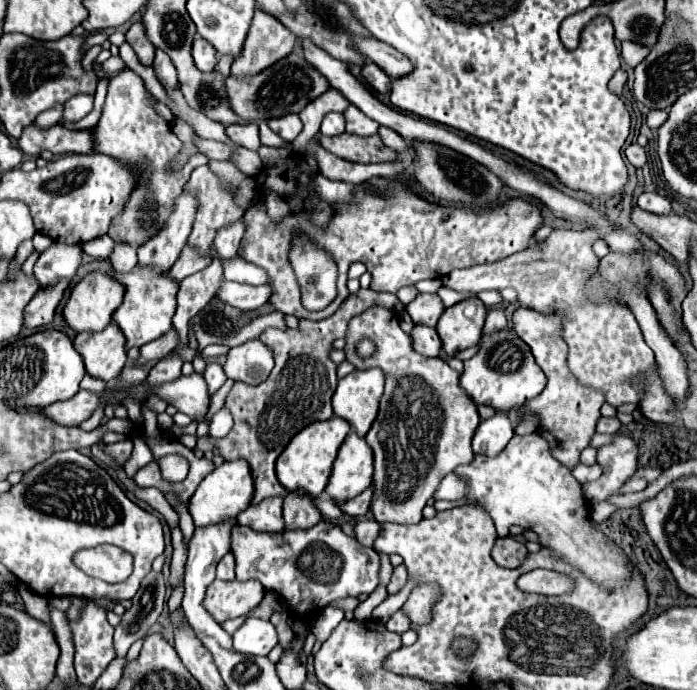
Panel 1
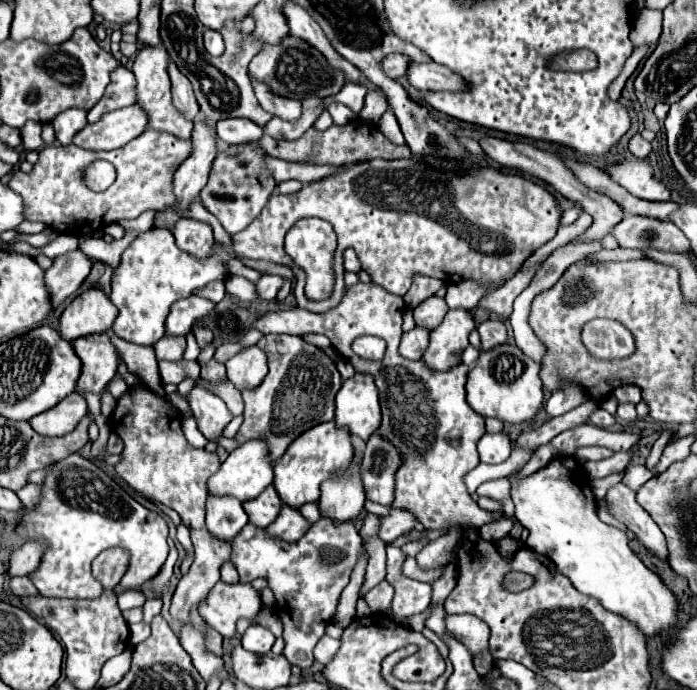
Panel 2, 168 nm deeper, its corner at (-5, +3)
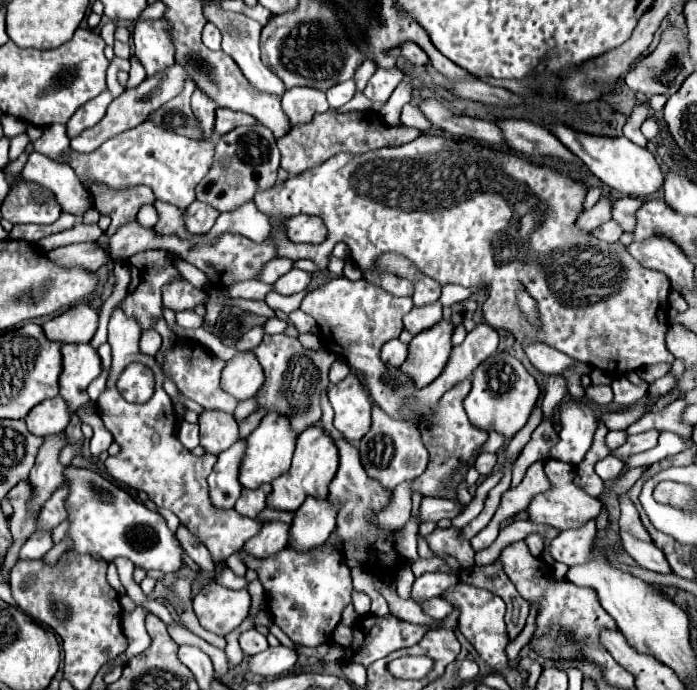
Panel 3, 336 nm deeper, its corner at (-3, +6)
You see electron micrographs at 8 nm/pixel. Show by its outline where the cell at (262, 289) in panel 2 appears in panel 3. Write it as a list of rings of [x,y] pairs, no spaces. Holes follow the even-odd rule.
[[[291,269],[287,275],[283,275],[275,283],[275,291],[281,293],[281,295],[293,295],[293,293],[299,293],[299,291],[307,289],[311,279],[313,279],[313,273],[303,271],[303,269]]]

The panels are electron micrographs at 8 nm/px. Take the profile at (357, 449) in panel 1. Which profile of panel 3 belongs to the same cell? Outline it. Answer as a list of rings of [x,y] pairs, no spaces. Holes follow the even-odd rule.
[[[305,499],[291,521],[287,547],[305,553],[323,545],[335,527],[335,513],[337,507],[333,507],[327,499]]]

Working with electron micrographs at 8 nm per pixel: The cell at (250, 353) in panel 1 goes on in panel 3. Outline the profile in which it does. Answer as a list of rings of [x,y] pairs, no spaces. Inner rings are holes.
[[[251,351],[239,353],[235,359],[227,361],[223,375],[221,375],[223,391],[235,397],[237,401],[255,397],[263,383],[265,383],[263,369]]]

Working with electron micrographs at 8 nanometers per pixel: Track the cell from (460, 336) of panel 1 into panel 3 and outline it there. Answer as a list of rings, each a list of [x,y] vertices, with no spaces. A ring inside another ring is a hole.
[[[441,321],[437,323],[437,327],[415,335],[409,343],[407,359],[399,369],[413,381],[415,389],[427,387],[431,381],[437,379],[437,375],[441,375],[451,355],[453,327],[455,325],[449,321]]]

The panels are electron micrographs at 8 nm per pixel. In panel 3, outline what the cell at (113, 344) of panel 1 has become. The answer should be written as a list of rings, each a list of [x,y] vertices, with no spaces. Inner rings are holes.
[[[61,345],[63,371],[59,375],[59,395],[71,413],[89,401],[87,385],[101,373],[101,359],[91,345]]]

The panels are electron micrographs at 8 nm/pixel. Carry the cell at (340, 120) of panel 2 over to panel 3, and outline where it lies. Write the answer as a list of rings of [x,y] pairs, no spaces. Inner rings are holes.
[[[349,79],[349,81],[343,81],[343,83],[337,83],[335,87],[331,87],[327,91],[327,101],[333,109],[339,109],[343,107],[347,101],[351,101],[355,95],[355,81]]]

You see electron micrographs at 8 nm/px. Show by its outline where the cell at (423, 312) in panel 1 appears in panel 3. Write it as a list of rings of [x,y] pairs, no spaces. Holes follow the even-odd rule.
[[[433,303],[433,305],[425,305],[425,307],[413,307],[405,317],[403,317],[403,325],[411,335],[417,335],[433,325],[437,325],[441,321],[441,303]]]

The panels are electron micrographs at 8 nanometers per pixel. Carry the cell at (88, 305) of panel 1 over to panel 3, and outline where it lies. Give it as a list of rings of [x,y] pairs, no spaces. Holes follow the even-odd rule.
[[[75,305],[63,315],[47,321],[43,325],[43,333],[49,341],[57,343],[89,343],[97,331],[97,311],[89,305]]]

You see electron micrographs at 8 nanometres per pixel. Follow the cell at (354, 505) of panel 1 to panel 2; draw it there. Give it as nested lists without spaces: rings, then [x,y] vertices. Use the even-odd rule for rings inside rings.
[[[373,434],[367,440],[363,456],[363,486],[371,502],[391,506],[393,488],[395,488],[395,470],[399,468],[399,454],[393,446],[387,446],[383,438]]]

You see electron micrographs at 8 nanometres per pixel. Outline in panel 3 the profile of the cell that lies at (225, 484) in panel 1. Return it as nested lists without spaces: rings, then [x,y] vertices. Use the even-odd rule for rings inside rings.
[[[267,413],[259,427],[247,437],[247,451],[245,451],[245,459],[241,465],[241,473],[239,473],[239,481],[243,487],[259,487],[263,483],[271,483],[273,479],[281,477],[289,465],[291,465],[291,455],[295,449],[295,431],[289,425],[289,419],[285,415],[279,413]]]

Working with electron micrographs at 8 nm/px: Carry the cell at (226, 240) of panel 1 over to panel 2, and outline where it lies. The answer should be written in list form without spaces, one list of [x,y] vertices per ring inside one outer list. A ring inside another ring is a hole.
[[[257,144],[227,146],[213,162],[213,170],[209,174],[207,186],[203,188],[201,202],[213,216],[217,216],[221,226],[233,236],[239,230],[245,230],[261,214],[273,190],[275,180],[263,166],[263,152],[257,148]]]

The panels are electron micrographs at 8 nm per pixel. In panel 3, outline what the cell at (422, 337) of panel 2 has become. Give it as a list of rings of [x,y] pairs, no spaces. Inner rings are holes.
[[[393,339],[389,343],[385,343],[381,347],[381,361],[391,365],[391,367],[399,367],[403,361],[405,361],[405,351],[407,351],[407,345],[401,343],[399,339]]]

